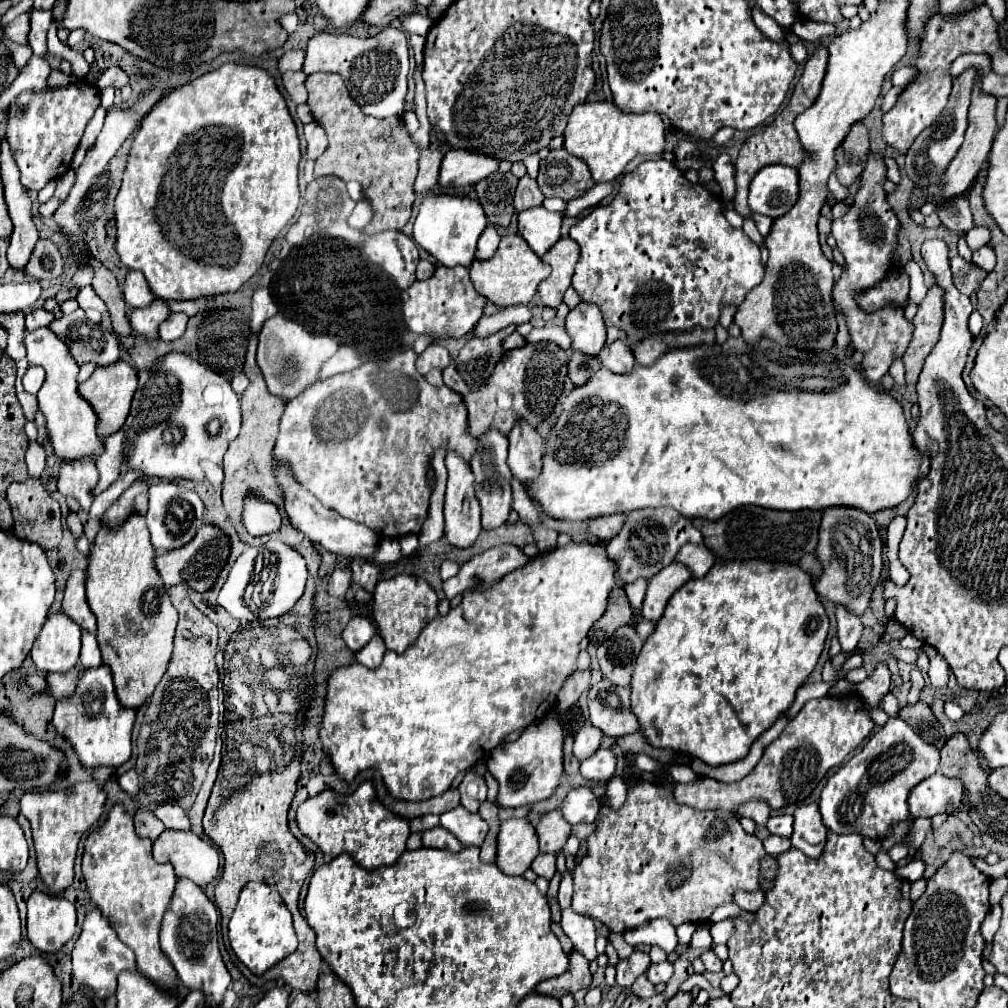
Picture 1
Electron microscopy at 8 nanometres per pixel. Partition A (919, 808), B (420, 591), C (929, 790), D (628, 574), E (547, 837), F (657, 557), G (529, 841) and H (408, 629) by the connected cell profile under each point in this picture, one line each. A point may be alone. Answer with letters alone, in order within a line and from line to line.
A C
B H
D F
E
G

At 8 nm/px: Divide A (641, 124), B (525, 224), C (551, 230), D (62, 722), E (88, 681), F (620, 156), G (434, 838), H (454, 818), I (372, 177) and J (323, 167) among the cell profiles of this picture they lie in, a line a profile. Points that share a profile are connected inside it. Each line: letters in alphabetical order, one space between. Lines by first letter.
A F
B C
D E
G
H
I J

